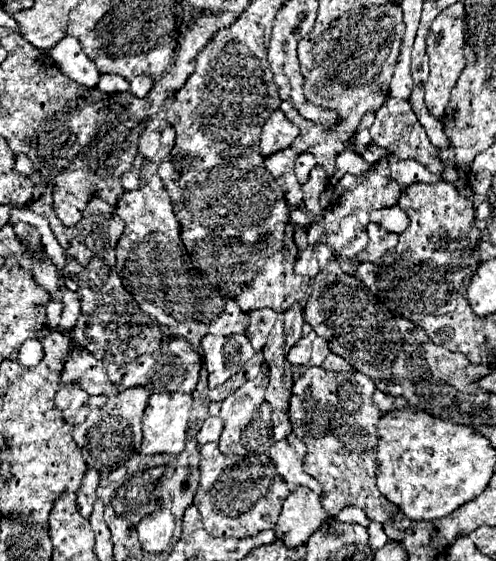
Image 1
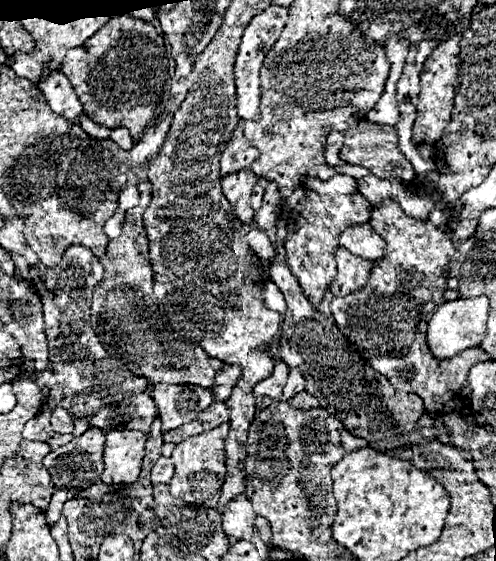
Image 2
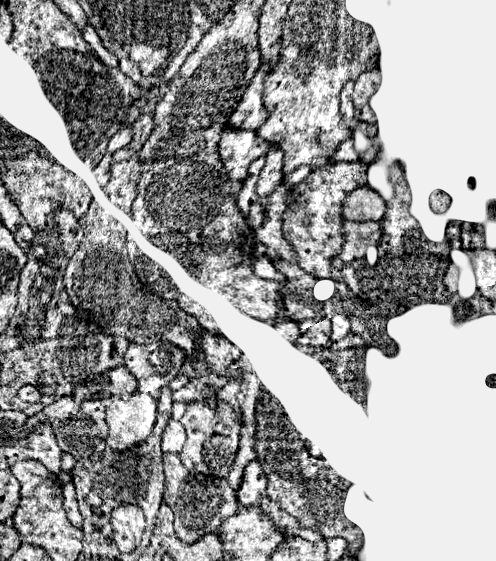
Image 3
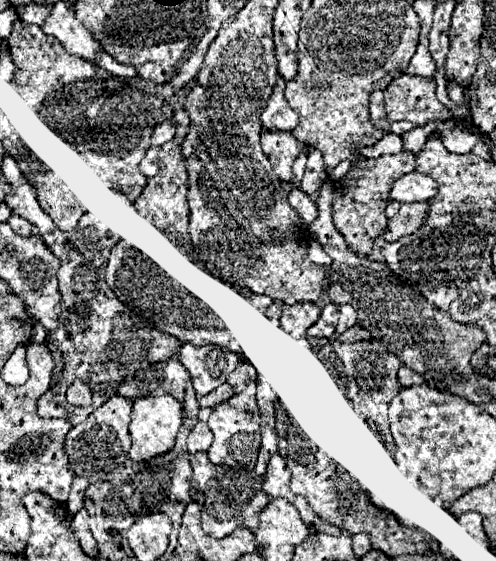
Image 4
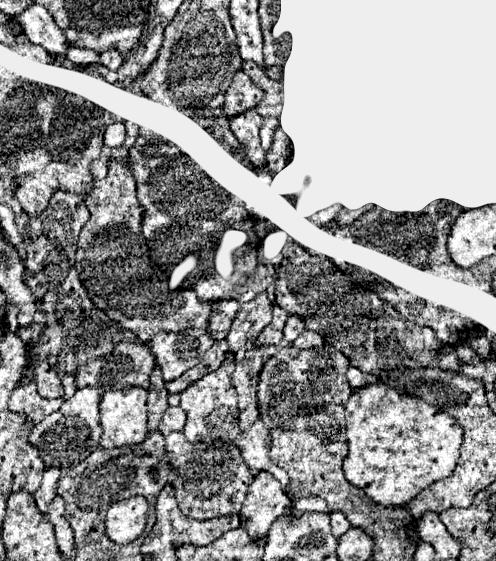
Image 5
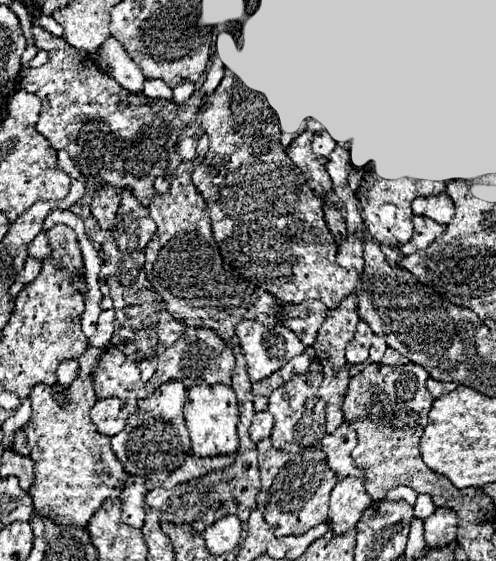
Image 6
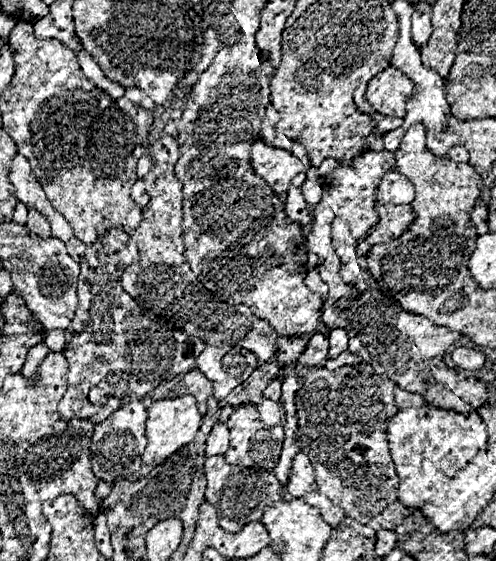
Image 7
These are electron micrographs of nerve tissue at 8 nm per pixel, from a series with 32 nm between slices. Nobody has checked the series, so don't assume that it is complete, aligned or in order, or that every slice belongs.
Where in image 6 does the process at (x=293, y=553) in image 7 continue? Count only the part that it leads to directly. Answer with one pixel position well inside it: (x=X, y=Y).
(x=348, y=503)

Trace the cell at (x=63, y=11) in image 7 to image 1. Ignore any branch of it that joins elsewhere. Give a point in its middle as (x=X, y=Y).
(x=68, y=53)

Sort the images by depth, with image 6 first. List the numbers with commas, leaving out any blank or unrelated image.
6, 1, 5, 2, 4, 3, 7

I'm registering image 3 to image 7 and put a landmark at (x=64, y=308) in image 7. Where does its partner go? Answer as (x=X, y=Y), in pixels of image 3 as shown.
(x=0, y=307)

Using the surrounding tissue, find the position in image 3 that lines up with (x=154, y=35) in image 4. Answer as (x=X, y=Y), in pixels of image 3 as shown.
(x=138, y=34)

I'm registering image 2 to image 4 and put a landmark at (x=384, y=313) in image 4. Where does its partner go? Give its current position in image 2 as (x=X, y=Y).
(x=333, y=379)

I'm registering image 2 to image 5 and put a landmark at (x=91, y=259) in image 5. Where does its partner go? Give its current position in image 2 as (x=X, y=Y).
(x=106, y=314)

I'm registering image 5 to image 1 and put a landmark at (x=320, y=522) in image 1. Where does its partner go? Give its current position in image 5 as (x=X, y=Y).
(x=281, y=510)

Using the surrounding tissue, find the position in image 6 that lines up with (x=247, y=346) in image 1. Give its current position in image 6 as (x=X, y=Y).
(x=294, y=339)

